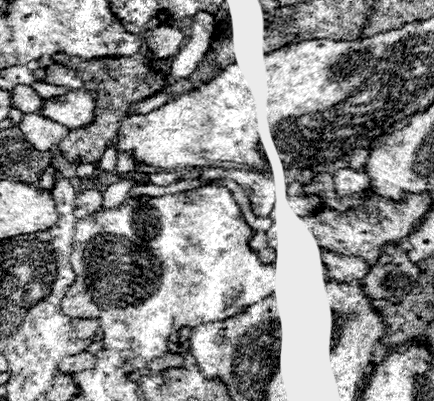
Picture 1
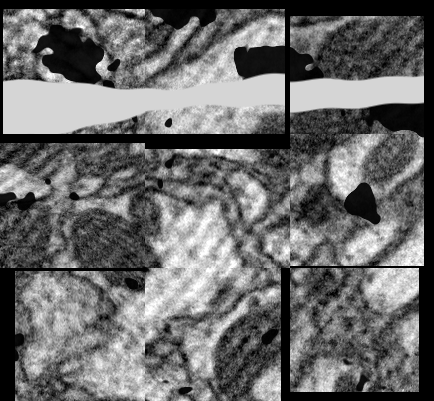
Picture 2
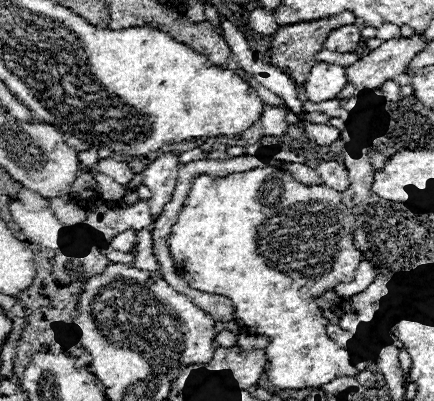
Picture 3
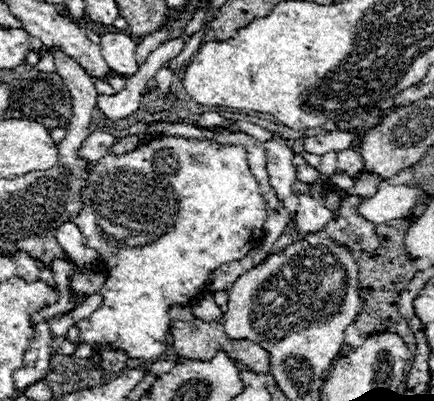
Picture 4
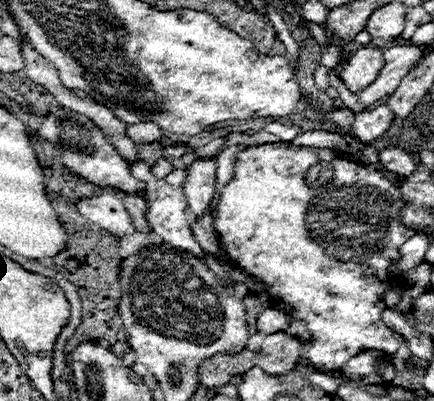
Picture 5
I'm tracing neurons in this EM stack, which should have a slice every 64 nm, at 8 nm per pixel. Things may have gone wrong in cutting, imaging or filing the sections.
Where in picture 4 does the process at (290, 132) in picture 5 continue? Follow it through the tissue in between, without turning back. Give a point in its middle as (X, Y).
(211, 119)

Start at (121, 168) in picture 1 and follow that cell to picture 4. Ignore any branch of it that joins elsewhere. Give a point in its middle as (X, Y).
(164, 77)

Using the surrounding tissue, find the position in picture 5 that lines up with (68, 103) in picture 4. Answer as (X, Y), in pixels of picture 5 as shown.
(416, 118)

